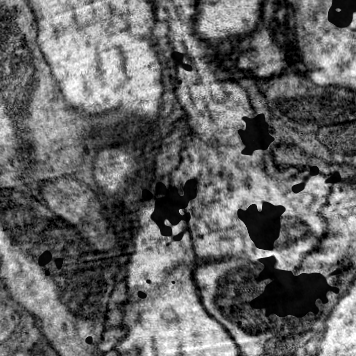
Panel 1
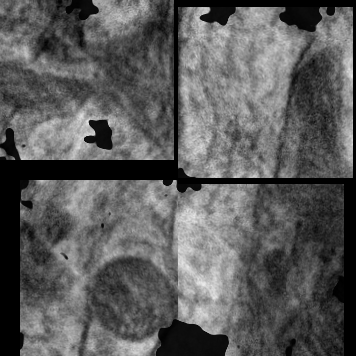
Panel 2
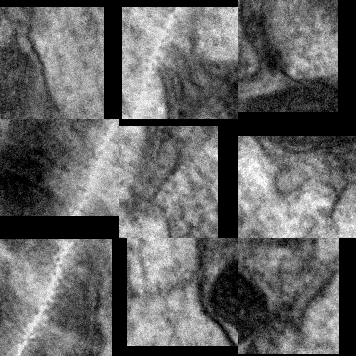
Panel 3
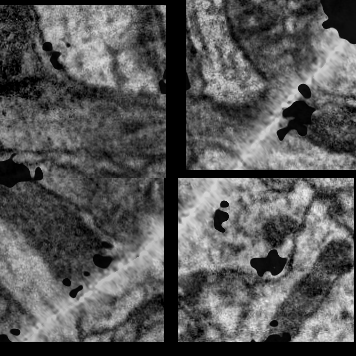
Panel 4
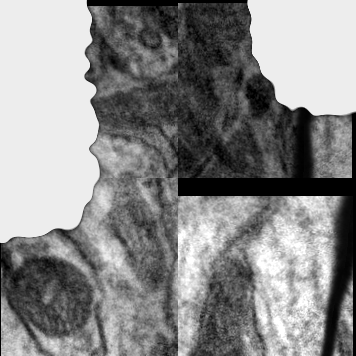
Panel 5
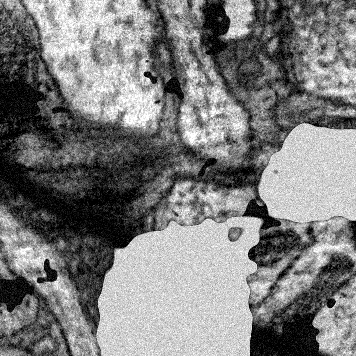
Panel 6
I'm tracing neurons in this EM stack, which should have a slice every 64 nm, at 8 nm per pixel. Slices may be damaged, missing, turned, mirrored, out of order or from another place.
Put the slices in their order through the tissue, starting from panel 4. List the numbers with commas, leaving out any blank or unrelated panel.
4, 6, 1, 3, 2, 5

